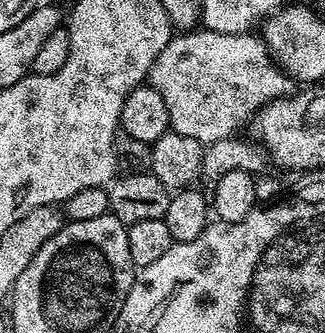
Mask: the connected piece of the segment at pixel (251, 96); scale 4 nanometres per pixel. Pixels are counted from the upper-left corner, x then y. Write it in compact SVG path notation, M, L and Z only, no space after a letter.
M205 27L171 36L168 47L156 55L150 67L148 84L160 91L160 96L164 98L171 130L180 135L189 135L204 147L216 143L216 139L235 136L245 125L247 128L253 122L255 113L259 113L268 103L287 96L292 89L291 78L270 56L261 36L253 32L221 33Z

